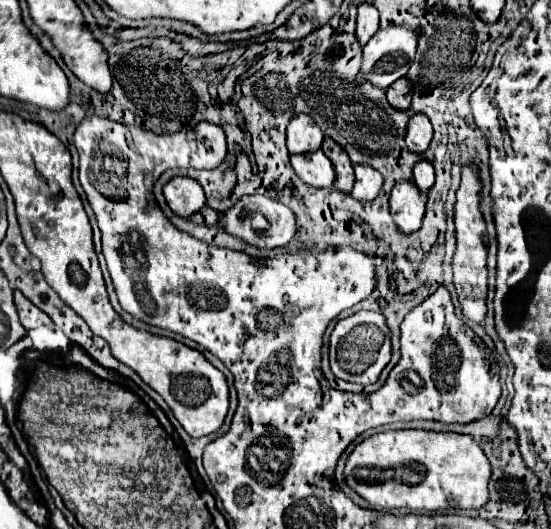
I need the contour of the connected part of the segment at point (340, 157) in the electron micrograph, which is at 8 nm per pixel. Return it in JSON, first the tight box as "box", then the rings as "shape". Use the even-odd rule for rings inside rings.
{"box":[322,137,354,193],"shape":[[[324,137],[322,143],[322,151],[326,153],[326,157],[330,157],[334,171],[336,171],[336,179],[334,179],[334,187],[338,187],[344,193],[350,193],[352,185],[354,185],[354,167],[348,159],[348,155],[344,153],[344,149],[332,141],[330,137]]]}

